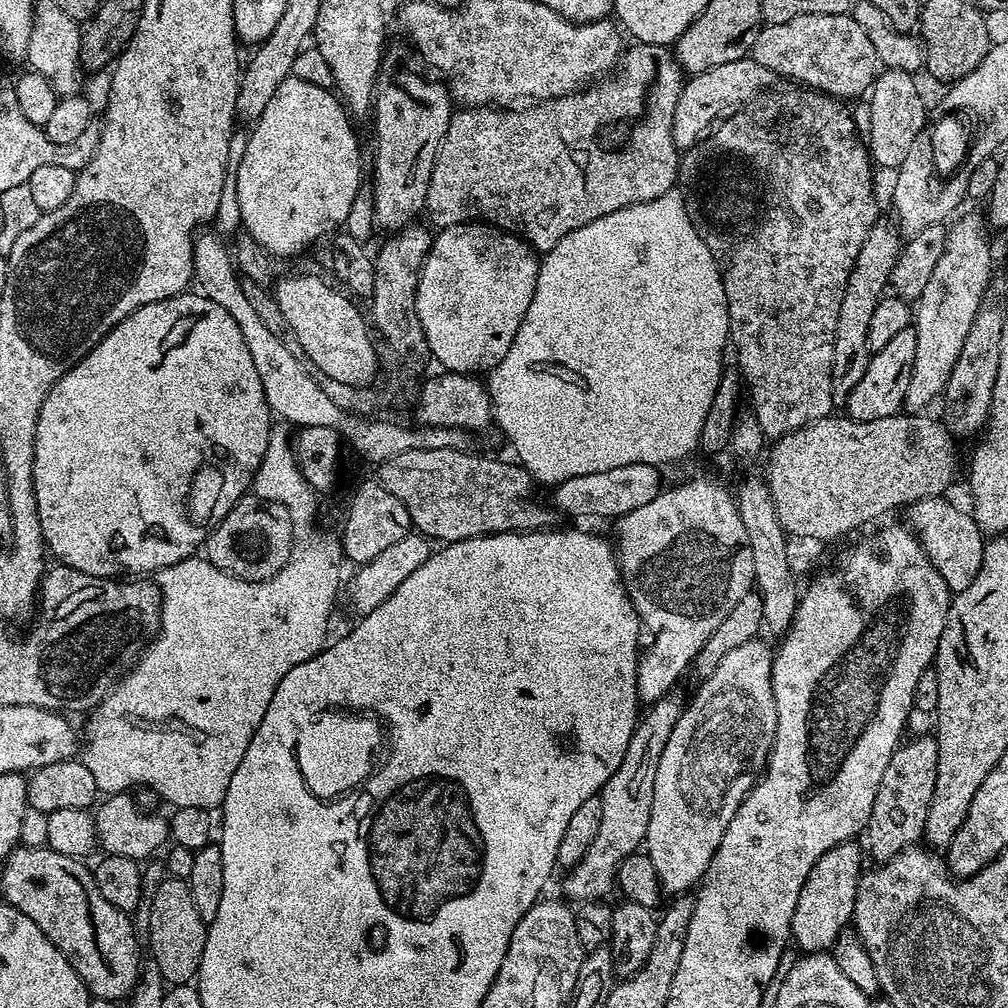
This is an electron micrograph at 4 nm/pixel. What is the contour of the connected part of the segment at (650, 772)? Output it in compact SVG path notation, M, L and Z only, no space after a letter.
M673 690L662 699L655 700L639 717L636 732L632 735L618 770L614 770L612 777L598 793L602 802L602 826L598 826L594 843L582 862L567 869L563 895L569 901L608 898L612 888L614 892L617 887L616 875L622 862L644 844L644 835L650 826L650 814L654 806L654 774L658 774L658 758L662 758L662 750L666 750L666 742L670 739L670 730L674 730L685 707L686 696L680 690Z

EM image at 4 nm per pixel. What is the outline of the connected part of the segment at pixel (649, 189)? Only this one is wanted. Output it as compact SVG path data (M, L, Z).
M639 42L625 47L622 57L615 69L614 77L604 78L583 90L570 96L556 96L553 100L542 100L517 107L515 110L505 110L500 106L464 106L453 111L452 121L440 143L440 149L434 162L434 170L430 178L430 186L426 190L426 216L436 223L437 229L483 222L519 236L525 244L531 246L537 253L543 254L554 250L566 234L594 222L598 218L606 218L606 214L614 214L614 210L629 208L635 204L645 204L654 198L662 198L662 194L673 191L677 187L680 175L681 153L674 146L672 127L674 126L674 110L678 107L678 98L684 89L686 73L676 61L673 49L663 44L641 44Z

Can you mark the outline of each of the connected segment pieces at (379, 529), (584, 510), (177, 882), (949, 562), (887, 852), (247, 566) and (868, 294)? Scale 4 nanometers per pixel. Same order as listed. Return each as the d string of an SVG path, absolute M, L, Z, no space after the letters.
M372 478L357 486L356 493L348 504L348 513L344 516L344 532L339 533L339 538L344 546L345 557L351 563L353 560L353 565L359 566L370 562L370 558L378 558L382 550L387 550L392 543L406 538L412 531L412 519L406 506L402 506L402 502L398 502L398 498L394 498L394 494L390 494L390 490L386 490L379 479Z
M631 464L618 466L614 470L602 470L599 474L581 474L578 478L570 478L555 485L551 489L551 503L557 509L560 507L568 516L619 518L630 514L630 510L638 510L638 506L646 506L646 502L654 502L654 498L658 498L662 490L660 472L661 469L655 464Z
M165 878L152 896L152 922L148 934L152 938L154 962L169 985L188 986L200 975L202 950L206 950L208 924L194 906L194 894L187 880Z
M947 497L924 498L907 505L904 514L909 529L915 533L931 565L942 575L951 593L966 590L978 576L986 543L983 529L975 517L948 502Z
M928 734L918 740L905 739L882 773L882 782L874 798L874 810L870 810L866 837L873 861L893 860L898 853L915 848L924 840L926 814L930 814L930 802L934 798L937 778L938 746L935 735Z
M245 494L241 500L218 522L218 526L212 529L208 539L202 545L203 555L214 566L218 566L223 572L229 572L232 576L237 576L243 580L269 580L286 566L290 558L292 540L294 538L294 526L290 522L290 514L284 504L278 502L266 502L262 498L251 494Z
M877 222L866 234L866 242L862 242L862 250L850 270L850 278L846 282L846 290L842 294L842 306L838 306L838 326L834 326L834 362L830 362L830 378L832 379L832 402L836 406L847 405L851 391L858 382L862 382L862 374L870 366L874 353L867 345L870 318L877 309L881 299L889 291L892 283L892 271L896 259L900 256L902 236L895 223Z

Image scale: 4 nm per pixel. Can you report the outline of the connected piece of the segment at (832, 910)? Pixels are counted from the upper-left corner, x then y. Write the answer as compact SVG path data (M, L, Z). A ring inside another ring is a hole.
M849 842L826 850L826 854L818 858L814 870L810 870L802 886L802 894L798 894L798 906L794 906L792 919L791 939L794 944L796 940L801 953L828 952L838 934L842 934L852 924L852 911L860 886L860 877L866 871L866 852L858 845L859 843Z

